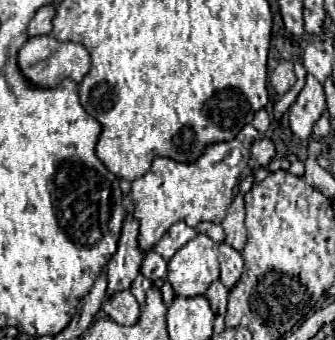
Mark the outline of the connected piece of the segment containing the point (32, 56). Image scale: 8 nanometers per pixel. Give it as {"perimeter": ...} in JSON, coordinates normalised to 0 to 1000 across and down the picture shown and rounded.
{"perimeter":[[[119,103],[84,115],[66,144],[54,150],[54,197],[66,221],[101,250],[101,256],[173,256],[191,232],[215,232],[239,244],[251,221],[269,209],[269,162],[251,132],[215,126],[215,121],[173,121],[155,103]]]}

